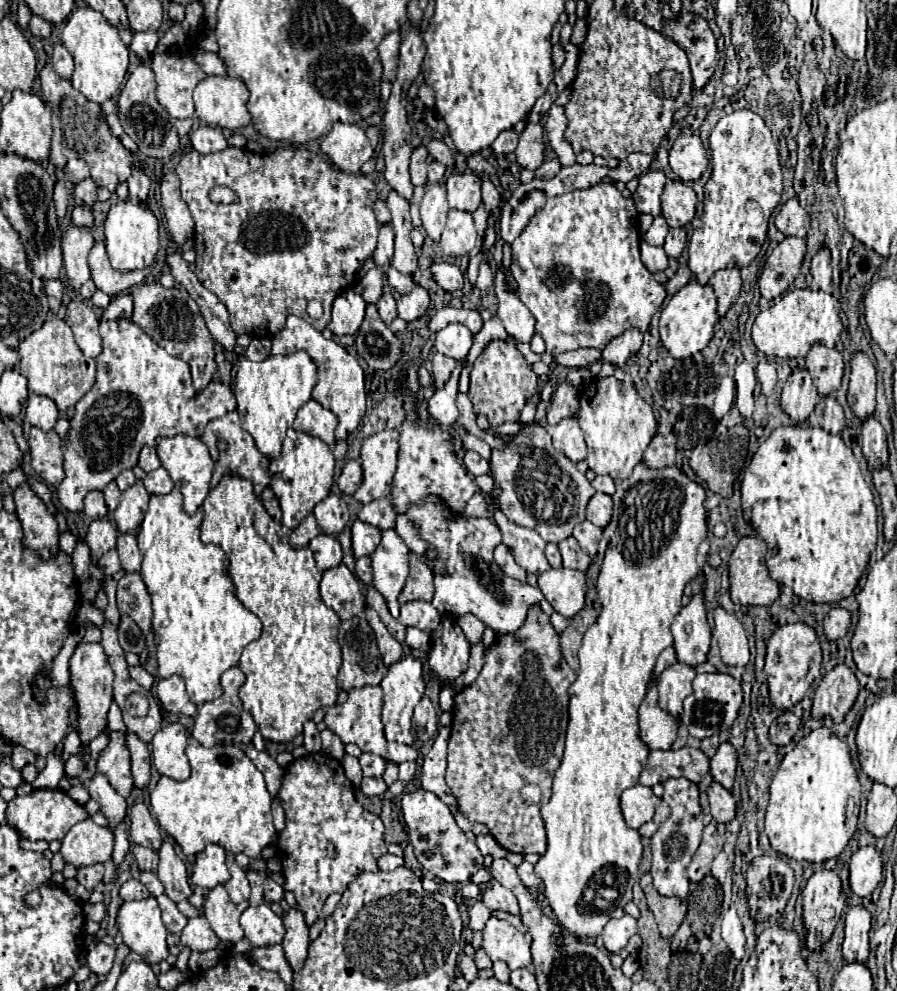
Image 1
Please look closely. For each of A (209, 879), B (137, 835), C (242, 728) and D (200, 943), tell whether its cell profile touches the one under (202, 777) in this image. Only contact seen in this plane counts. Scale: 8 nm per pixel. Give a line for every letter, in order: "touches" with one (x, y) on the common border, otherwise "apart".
A: touches (213, 843)
B: touches (155, 818)
C: touches (204, 745)
D: apart

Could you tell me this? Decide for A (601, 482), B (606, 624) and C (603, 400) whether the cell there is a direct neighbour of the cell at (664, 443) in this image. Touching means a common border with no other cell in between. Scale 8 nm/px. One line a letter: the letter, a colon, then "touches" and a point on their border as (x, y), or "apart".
A: apart
B: touches (658, 467)
C: touches (648, 443)

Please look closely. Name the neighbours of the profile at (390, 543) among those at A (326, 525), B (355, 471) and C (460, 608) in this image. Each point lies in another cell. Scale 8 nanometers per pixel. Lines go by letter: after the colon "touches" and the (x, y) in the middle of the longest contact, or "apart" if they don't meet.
A: apart
B: apart
C: touches (402, 539)

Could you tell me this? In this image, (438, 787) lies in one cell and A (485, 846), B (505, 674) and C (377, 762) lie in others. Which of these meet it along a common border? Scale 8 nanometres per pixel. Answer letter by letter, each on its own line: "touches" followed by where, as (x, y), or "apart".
A: apart
B: touches (446, 769)
C: apart

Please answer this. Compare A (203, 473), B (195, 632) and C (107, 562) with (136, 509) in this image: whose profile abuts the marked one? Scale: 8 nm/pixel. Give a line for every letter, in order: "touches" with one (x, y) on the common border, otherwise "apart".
A: apart
B: touches (144, 513)
C: apart

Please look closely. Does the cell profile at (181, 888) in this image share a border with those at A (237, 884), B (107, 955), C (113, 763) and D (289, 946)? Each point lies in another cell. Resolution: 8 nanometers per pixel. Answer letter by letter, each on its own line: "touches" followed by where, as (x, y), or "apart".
A: apart
B: apart
C: apart
D: apart

